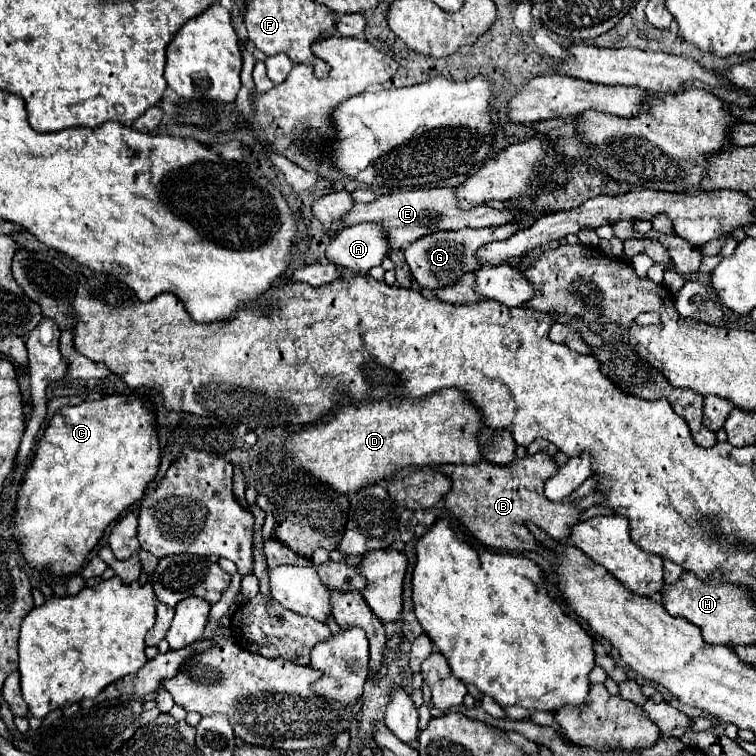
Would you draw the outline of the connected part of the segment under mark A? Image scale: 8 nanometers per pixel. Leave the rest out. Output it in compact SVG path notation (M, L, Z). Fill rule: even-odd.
M363 222L339 232L331 240L325 256L347 270L365 274L373 266L381 266L389 250L391 248L385 236L385 226Z

